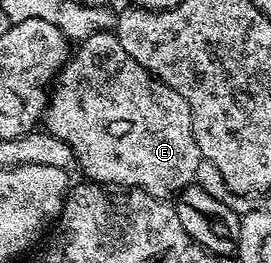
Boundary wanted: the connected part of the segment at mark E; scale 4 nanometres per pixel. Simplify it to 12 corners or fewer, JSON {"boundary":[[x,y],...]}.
{"boundary":[[114,32],[89,35],[46,132],[88,182],[177,195],[201,158],[189,103]]}

